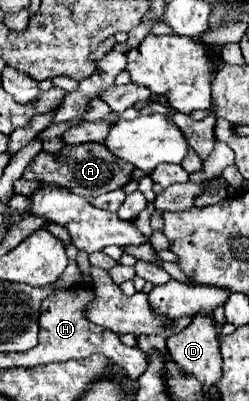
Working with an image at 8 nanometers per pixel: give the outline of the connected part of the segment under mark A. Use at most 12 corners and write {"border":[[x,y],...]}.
{"border":[[104,144],[36,154],[22,178],[94,198],[128,184],[132,164]]}

